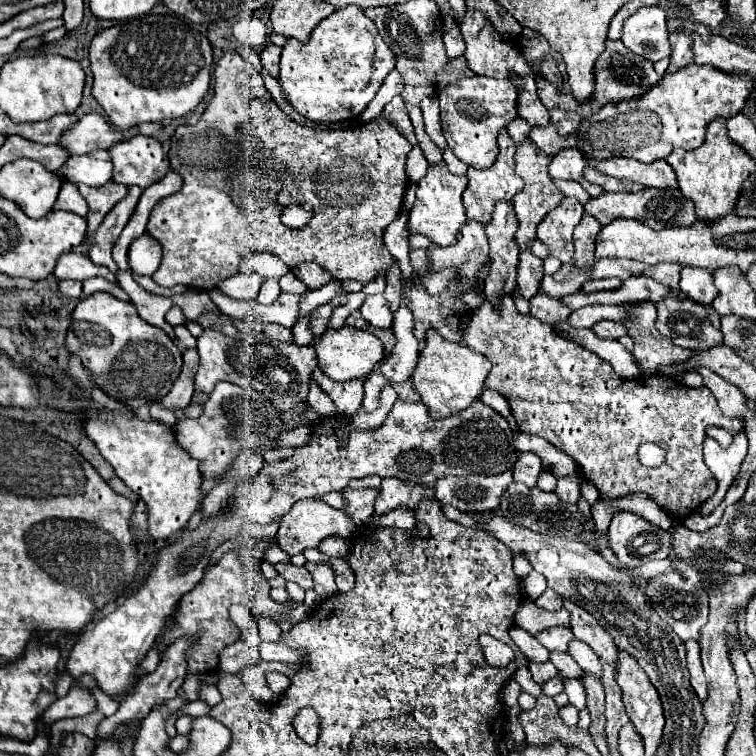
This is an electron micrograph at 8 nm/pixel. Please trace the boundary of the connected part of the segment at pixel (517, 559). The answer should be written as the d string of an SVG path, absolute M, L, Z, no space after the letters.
M522 554L514 556L514 572L518 574L518 578L526 578L532 572L530 562L526 562L526 558L522 558Z

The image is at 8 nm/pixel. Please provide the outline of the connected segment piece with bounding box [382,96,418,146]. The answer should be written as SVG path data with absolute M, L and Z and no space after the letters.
M396 96L390 104L384 106L382 116L384 116L412 146L418 144L418 142L416 142L416 136L414 136L412 122L410 122L410 116L408 116L408 110L406 110L406 106L404 106L404 102L402 102L400 96Z

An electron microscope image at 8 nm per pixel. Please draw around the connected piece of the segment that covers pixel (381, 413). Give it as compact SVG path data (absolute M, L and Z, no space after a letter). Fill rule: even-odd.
M390 384L384 386L384 390L382 390L382 394L380 394L378 412L374 412L374 414L364 414L364 420L366 420L366 422L368 422L368 420L374 420L374 428L378 428L378 426L384 422L384 418L388 416L388 412L392 410L396 398L398 398L398 394L394 392L394 388L392 388ZM370 416L372 416L372 418L370 418Z

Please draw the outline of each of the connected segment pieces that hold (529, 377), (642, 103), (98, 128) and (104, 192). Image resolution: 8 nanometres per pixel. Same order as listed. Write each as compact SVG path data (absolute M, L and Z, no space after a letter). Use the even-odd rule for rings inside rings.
M510 294L500 300L500 308L494 308L488 300L484 300L482 306L472 312L462 342L490 360L492 370L486 378L486 386L508 398L520 430L546 438L558 450L572 456L574 462L580 464L584 478L598 488L602 500L616 500L632 492L642 492L680 522L694 514L700 504L704 504L716 492L716 478L710 474L702 454L706 428L718 426L735 434L742 428L742 422L740 418L732 420L722 416L710 390L682 386L682 382L672 376L638 376L630 380L620 378L594 352L560 336L550 324L544 324L530 314L520 314ZM642 442L664 444L666 462L658 468L642 466L636 454Z
M692 64L676 74L666 74L664 80L654 84L642 98L608 102L598 114L584 118L576 130L578 148L586 158L600 162L624 156L646 164L666 158L674 148L694 150L704 142L706 124L716 116L730 118L740 112L752 90L754 84L748 76L732 76L712 66Z
M84 114L66 134L62 134L58 144L68 150L70 156L80 156L98 148L110 148L118 140L122 140L122 132L100 114Z
M108 182L100 188L90 188L86 184L76 184L76 186L90 206L90 212L88 212L88 218L86 218L88 220L88 232L86 232L86 240L82 242L82 254L88 256L90 240L92 240L96 228L102 224L104 216L114 208L114 204L120 202L126 196L128 188L122 186L122 184L116 184L116 182Z

